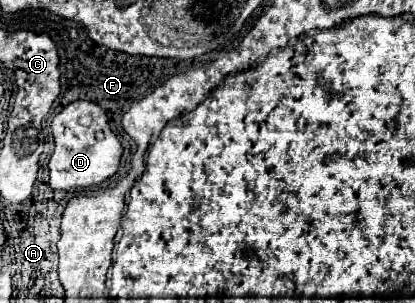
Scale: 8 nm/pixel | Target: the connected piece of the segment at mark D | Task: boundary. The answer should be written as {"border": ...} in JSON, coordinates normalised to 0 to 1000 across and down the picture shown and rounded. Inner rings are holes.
{"border":[[[181,330],[161,343],[128,389],[123,429],[133,495],[118,528],[118,614],[128,627],[166,627],[239,607],[282,568],[296,488],[282,449],[267,436],[263,389],[239,343],[210,330]]]}

